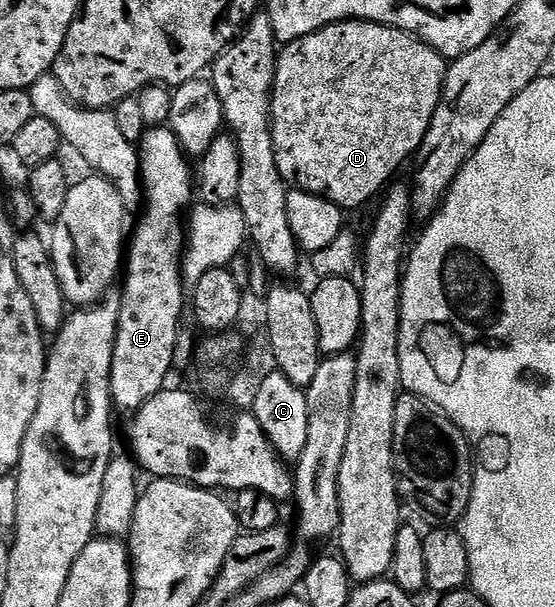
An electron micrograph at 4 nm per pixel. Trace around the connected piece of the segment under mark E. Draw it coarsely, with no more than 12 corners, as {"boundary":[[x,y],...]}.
{"boundary":[[168,126],[138,144],[110,376],[127,412],[165,389],[186,314],[193,167]]}

